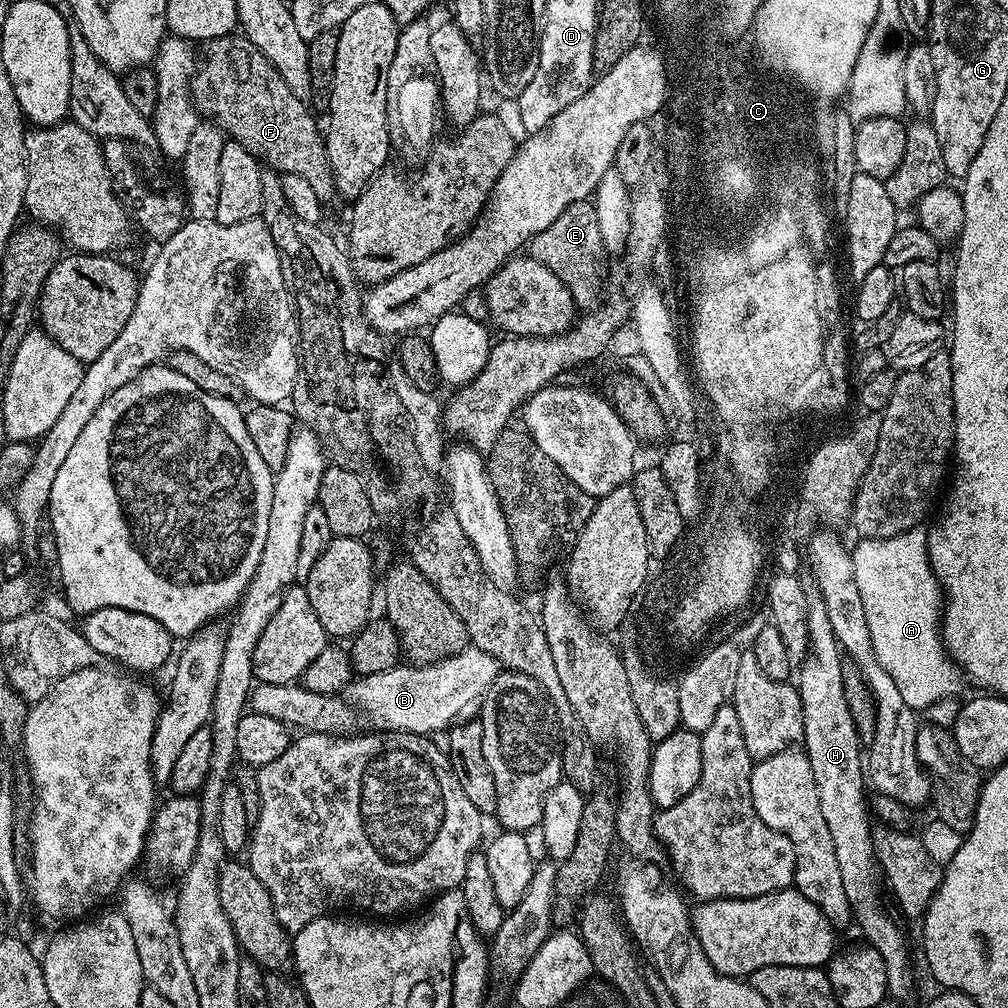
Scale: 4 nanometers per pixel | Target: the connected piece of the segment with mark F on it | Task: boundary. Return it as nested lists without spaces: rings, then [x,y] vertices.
[[[240,34],[219,36],[217,39],[205,41],[201,48],[203,48],[203,50],[200,50],[199,54],[197,55],[197,61],[193,67],[192,80],[190,82],[192,101],[197,109],[197,113],[201,117],[212,121],[217,127],[223,129],[227,137],[230,137],[235,143],[240,143],[246,147],[248,152],[257,159],[260,159],[265,163],[267,163],[267,161],[270,162],[271,164],[269,165],[273,169],[276,169],[281,173],[288,172],[301,175],[302,178],[305,178],[305,180],[310,182],[310,186],[312,186],[314,189],[314,194],[317,194],[322,202],[328,202],[328,199],[330,199],[332,196],[335,197],[335,184],[333,182],[332,170],[329,166],[328,148],[325,135],[322,133],[321,127],[319,130],[318,124],[305,105],[307,103],[303,100],[303,97],[294,94],[294,92],[290,89],[290,86],[286,84],[286,80],[282,78],[280,74],[278,74],[277,68],[272,63],[270,63],[269,59],[266,58],[266,56],[262,54],[262,52],[258,50],[258,48],[254,46],[252,42]]]

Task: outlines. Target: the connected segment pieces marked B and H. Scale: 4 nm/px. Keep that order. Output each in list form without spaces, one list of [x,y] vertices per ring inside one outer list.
[[[469,646],[458,654],[448,656],[444,660],[435,660],[433,664],[417,664],[415,666],[397,666],[382,674],[370,674],[359,677],[351,685],[350,693],[356,704],[376,723],[375,727],[389,732],[419,732],[421,734],[443,733],[457,722],[473,719],[480,711],[484,695],[498,675],[496,659],[486,654],[481,648]]]
[[[810,590],[807,591],[807,632],[808,632],[808,654],[805,656],[804,660],[801,661],[798,676],[800,672],[800,682],[796,684],[797,692],[800,695],[800,705],[803,708],[803,734],[804,739],[802,741],[802,748],[803,751],[807,754],[807,761],[810,762],[810,770],[813,771],[814,777],[814,784],[818,789],[818,800],[821,803],[821,811],[822,811],[822,818],[826,821],[826,826],[829,827],[830,831],[830,838],[833,839],[834,843],[834,854],[835,858],[838,861],[838,868],[841,871],[841,879],[842,879],[842,888],[846,891],[846,898],[848,905],[852,908],[852,915],[853,921],[857,922],[859,928],[862,930],[867,942],[867,945],[871,948],[877,950],[878,954],[882,955],[882,960],[884,964],[884,973],[885,973],[885,989],[887,995],[892,999],[892,997],[896,1000],[906,1000],[909,998],[912,992],[912,982],[908,978],[904,978],[904,972],[906,970],[906,966],[908,964],[908,950],[906,948],[906,942],[902,936],[902,932],[899,926],[896,924],[895,920],[888,916],[888,912],[886,909],[880,906],[880,892],[878,890],[878,882],[880,883],[879,877],[877,876],[878,872],[878,861],[875,857],[875,852],[873,850],[873,842],[872,842],[872,822],[868,813],[868,804],[866,801],[866,796],[864,798],[864,784],[866,788],[866,778],[864,775],[864,766],[862,763],[862,744],[860,748],[860,735],[859,732],[856,731],[856,727],[853,724],[852,715],[849,712],[849,706],[846,704],[845,692],[844,692],[844,662],[842,659],[842,654],[840,651],[839,644],[836,642],[836,636],[833,634],[833,626],[830,624],[829,615],[826,614],[826,606],[823,598],[821,598],[821,594],[818,590]]]

